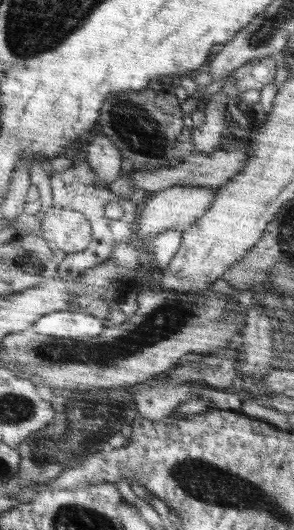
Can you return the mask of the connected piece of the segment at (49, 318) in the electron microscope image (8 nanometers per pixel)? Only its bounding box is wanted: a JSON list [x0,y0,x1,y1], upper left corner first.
[32,310,107,338]

